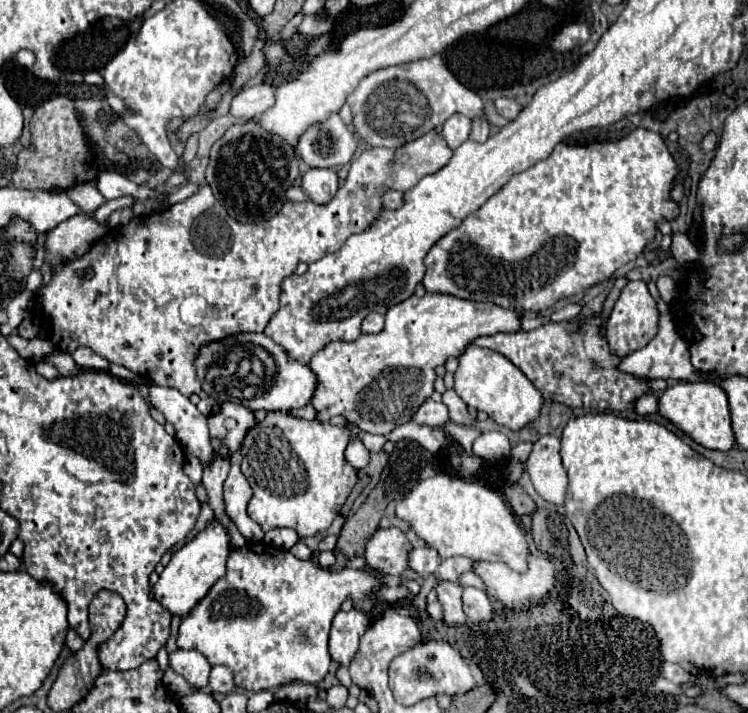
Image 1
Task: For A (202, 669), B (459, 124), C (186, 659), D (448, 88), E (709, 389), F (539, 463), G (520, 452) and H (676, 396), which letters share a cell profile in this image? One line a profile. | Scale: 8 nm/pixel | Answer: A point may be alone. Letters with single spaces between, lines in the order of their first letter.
A C
B
D
E H
F
G

